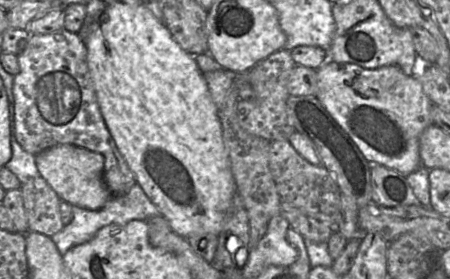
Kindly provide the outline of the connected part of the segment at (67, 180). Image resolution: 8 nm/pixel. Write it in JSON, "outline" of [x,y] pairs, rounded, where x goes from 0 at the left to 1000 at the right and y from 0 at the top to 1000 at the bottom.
{"outline":[[[129,516],[91,541],[78,570],[87,620],[140,720],[216,753],[249,703],[229,645],[231,563],[218,545],[160,516]]]}

